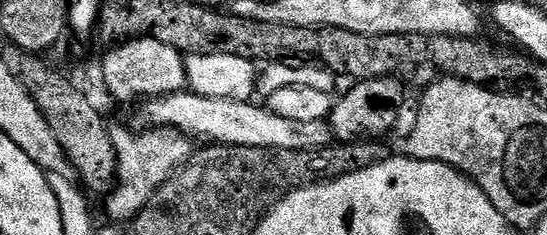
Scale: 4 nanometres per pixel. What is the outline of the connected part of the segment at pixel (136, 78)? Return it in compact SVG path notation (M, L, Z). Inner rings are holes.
M147 37L130 39L117 42L109 51L112 52L103 57L102 64L105 69L106 86L113 100L147 101L155 99L156 96L183 92L188 86L188 78L184 72L185 56L170 45L162 45L162 41L154 41Z

